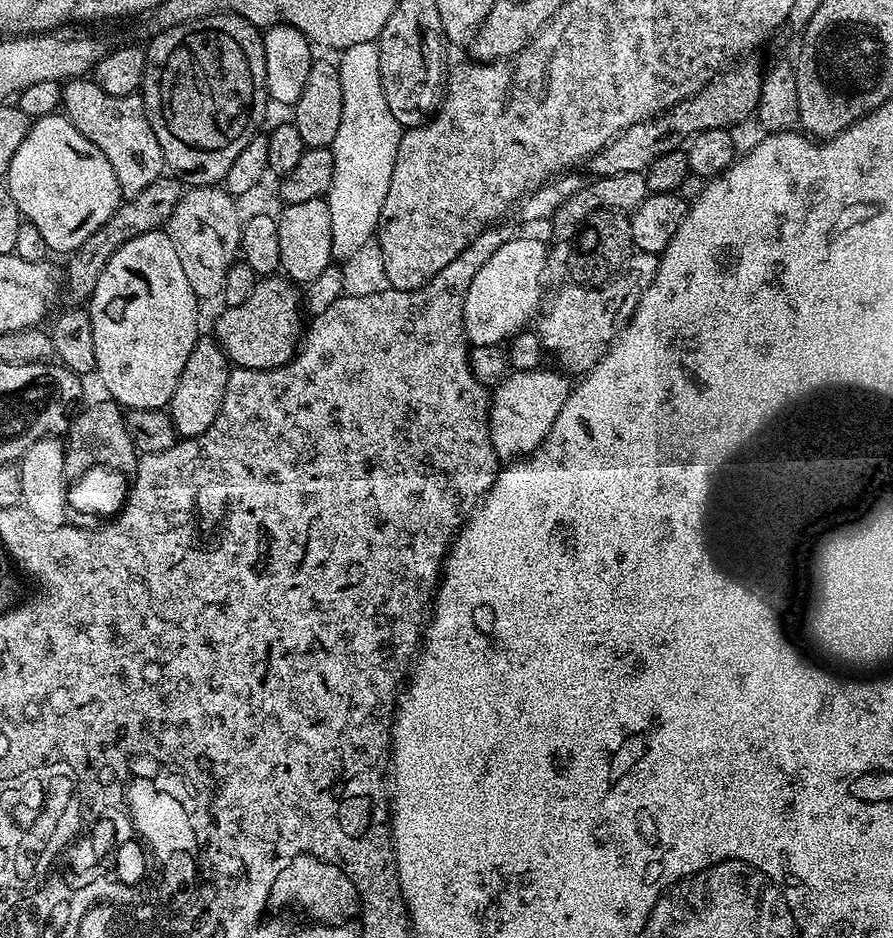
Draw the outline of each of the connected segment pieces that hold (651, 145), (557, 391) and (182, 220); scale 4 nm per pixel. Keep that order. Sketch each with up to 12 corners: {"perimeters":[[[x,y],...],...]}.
{"perimeters":[[[741,59],[586,161],[593,177],[644,172],[758,106],[764,72]],[[509,371],[490,396],[501,461],[530,456],[550,434],[569,377]],[[220,186],[181,191],[166,231],[197,298],[219,297],[242,215]]]}

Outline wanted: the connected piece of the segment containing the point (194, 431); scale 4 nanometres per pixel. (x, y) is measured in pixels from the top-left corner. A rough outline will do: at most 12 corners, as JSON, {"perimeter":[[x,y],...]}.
{"perimeter":[[201,335],[166,409],[177,437],[210,430],[230,361]]}

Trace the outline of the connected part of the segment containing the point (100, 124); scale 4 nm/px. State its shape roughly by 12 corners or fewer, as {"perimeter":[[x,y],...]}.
{"perimeter":[[63,85],[62,112],[114,166],[121,197],[165,175],[143,95]]}

